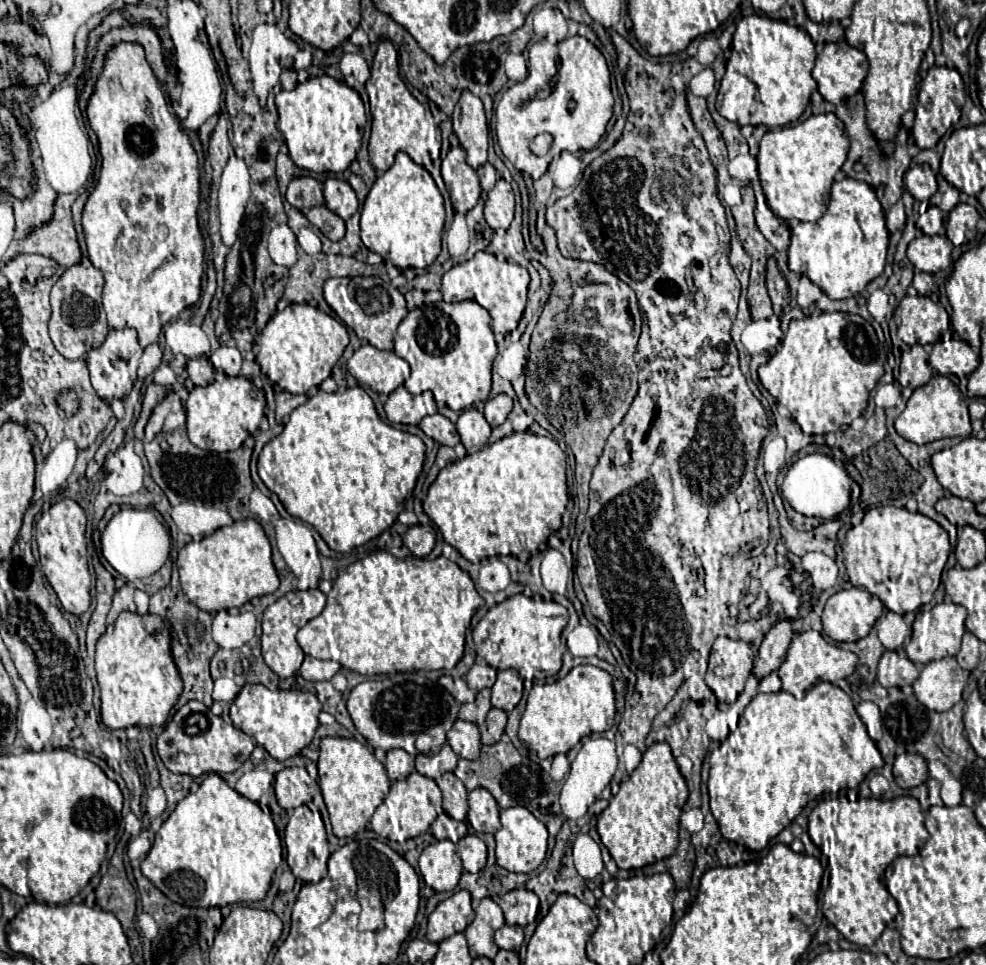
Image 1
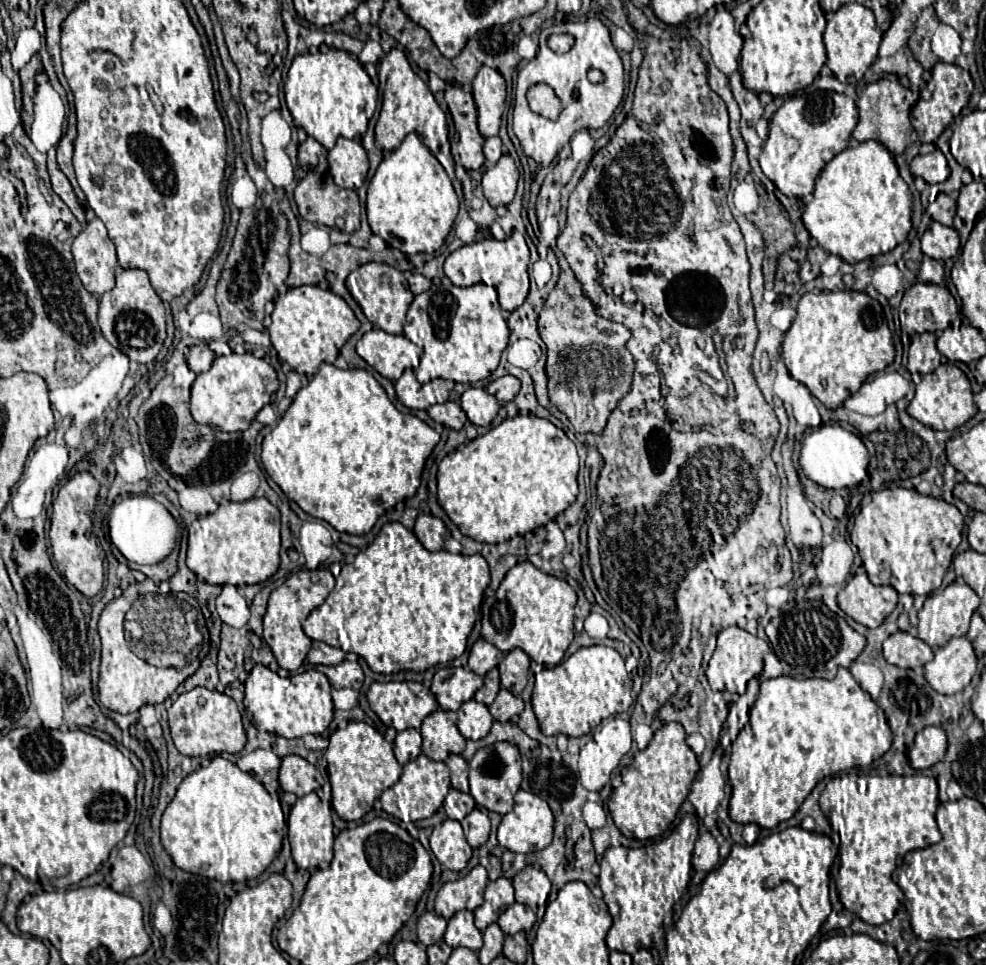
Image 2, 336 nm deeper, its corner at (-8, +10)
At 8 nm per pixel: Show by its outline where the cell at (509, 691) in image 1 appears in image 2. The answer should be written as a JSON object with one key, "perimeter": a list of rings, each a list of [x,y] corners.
{"perimeter":[[[514,649],[506,655],[506,659],[498,665],[500,669],[500,681],[502,687],[508,689],[510,693],[518,695],[526,687],[526,675],[530,667],[530,657],[522,649]]]}

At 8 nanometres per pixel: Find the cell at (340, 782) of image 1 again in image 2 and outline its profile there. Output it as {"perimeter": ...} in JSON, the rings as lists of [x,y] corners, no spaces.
{"perimeter":[[[350,721],[344,729],[334,731],[323,757],[328,761],[332,807],[344,821],[360,821],[372,809],[382,791],[392,787],[402,773],[402,767],[392,753],[392,743],[364,721]]]}

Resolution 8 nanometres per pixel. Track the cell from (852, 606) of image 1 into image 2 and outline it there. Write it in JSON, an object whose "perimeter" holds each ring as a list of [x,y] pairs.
{"perimeter":[[[856,573],[838,593],[838,607],[856,623],[878,627],[898,603],[898,593],[892,587],[878,587],[868,581],[868,575]]]}

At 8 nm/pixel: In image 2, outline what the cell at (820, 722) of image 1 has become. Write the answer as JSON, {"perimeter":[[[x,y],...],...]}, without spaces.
{"perimeter":[[[838,669],[836,679],[826,681],[826,679],[792,679],[792,677],[776,677],[776,679],[766,679],[760,683],[760,695],[754,703],[754,707],[750,709],[750,721],[748,725],[738,733],[736,741],[732,743],[732,755],[730,755],[730,767],[728,767],[728,775],[730,775],[730,783],[732,783],[732,797],[730,797],[730,819],[736,823],[756,823],[764,829],[772,829],[782,821],[788,821],[798,807],[802,805],[802,801],[810,795],[810,791],[818,785],[818,781],[822,781],[828,775],[852,769],[852,767],[866,767],[872,761],[880,759],[892,745],[892,731],[888,727],[886,721],[878,719],[878,705],[868,697],[868,693],[864,693],[860,689],[860,685],[856,683],[856,679],[852,677],[852,673],[848,669]]]}

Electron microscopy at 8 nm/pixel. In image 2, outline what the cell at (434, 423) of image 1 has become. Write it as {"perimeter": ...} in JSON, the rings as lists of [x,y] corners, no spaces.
{"perimeter":[[[446,401],[442,405],[432,405],[428,409],[428,415],[436,421],[436,423],[442,423],[444,427],[448,429],[456,429],[460,431],[464,427],[464,423],[468,421],[466,413],[462,411],[462,407],[454,401]]]}

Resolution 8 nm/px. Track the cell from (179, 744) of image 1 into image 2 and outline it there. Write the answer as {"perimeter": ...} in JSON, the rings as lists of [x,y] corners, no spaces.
{"perimeter":[[[194,687],[192,691],[178,695],[178,699],[168,709],[168,725],[176,749],[186,757],[240,753],[246,745],[242,717],[234,699],[204,687]]]}

